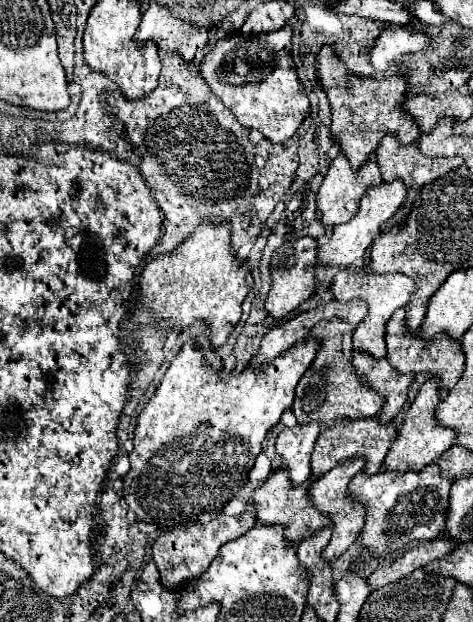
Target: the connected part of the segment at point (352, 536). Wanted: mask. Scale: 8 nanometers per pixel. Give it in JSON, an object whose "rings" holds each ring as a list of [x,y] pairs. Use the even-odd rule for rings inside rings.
{"rings":[[[353,456],[353,458],[347,458],[343,462],[339,462],[331,472],[323,474],[309,490],[309,496],[313,500],[313,504],[319,508],[319,512],[323,512],[325,516],[331,518],[333,522],[333,536],[329,540],[329,544],[325,546],[325,552],[323,552],[323,558],[329,562],[329,560],[335,560],[339,558],[359,536],[361,528],[363,528],[363,518],[365,518],[365,506],[359,504],[355,498],[349,496],[349,482],[351,478],[361,472],[365,468],[365,458],[363,456]]]}

